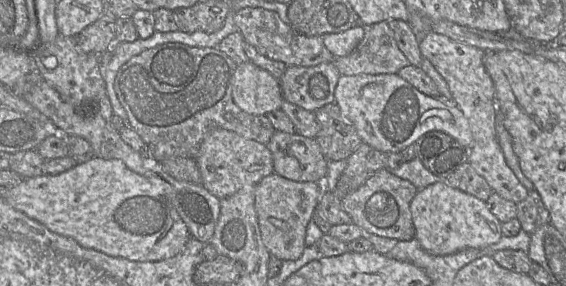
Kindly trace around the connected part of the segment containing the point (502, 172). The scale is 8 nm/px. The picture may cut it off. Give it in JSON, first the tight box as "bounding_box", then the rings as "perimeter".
{"bounding_box":[419,30,529,204],"perimeter":[[[433,30],[419,37],[419,48],[422,57],[428,59],[443,77],[451,92],[453,103],[462,111],[469,122],[473,143],[468,162],[487,181],[493,192],[516,204],[523,201],[529,191],[520,183],[507,165],[497,140],[496,91],[494,82],[484,66],[485,52],[457,42]]]}

